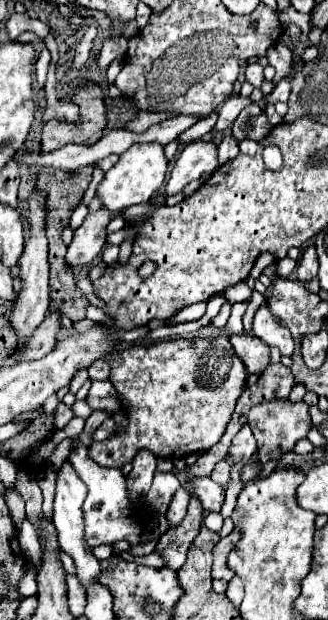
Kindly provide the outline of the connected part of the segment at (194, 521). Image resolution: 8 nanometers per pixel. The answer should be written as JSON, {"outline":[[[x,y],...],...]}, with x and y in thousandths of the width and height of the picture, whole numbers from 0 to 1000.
{"outline":[[[582,795],[582,808],[576,808],[576,821],[564,837],[552,840],[546,850],[509,856],[479,879],[479,892],[509,905],[509,915],[521,918],[552,918],[552,911],[564,908],[576,879],[588,879],[601,856],[613,856],[619,850],[619,815],[613,808]]]}

